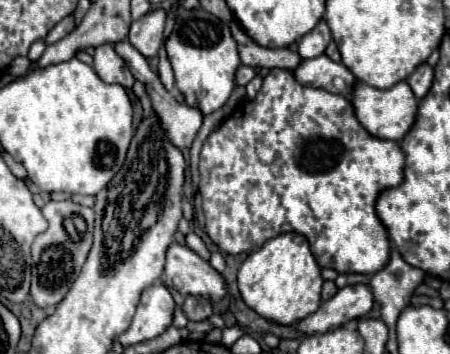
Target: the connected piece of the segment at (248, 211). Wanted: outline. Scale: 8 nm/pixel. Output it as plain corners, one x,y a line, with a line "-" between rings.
275,68
263,78
263,86
257,92
257,96
253,100
249,100
247,104
243,104
241,108
237,108
217,130
213,130
209,134
209,138
203,144
201,162
199,162
199,172
201,172
199,192
201,192
201,200
203,200
203,210
205,210
207,234
219,246
219,250
225,252
225,254
241,254
241,252
249,254
249,252
259,250
267,240
271,240
271,238
275,238
279,234
297,232
297,234
303,234
309,240
311,252
313,252
313,256
315,256
315,260
317,260
317,264
321,268
335,268
339,274
343,274
343,272
375,274
381,268
385,268
385,264
389,260
389,250
391,250
389,238
387,238
387,230
385,230
383,222
375,214
375,200
377,200
381,190
399,186
403,182
403,164
405,164
405,156
403,156
399,144
393,142
393,140
381,140
381,138
371,136
357,122
353,106
351,106
351,102
347,98
331,94
327,90
315,90
315,88
301,86
293,78
293,72

